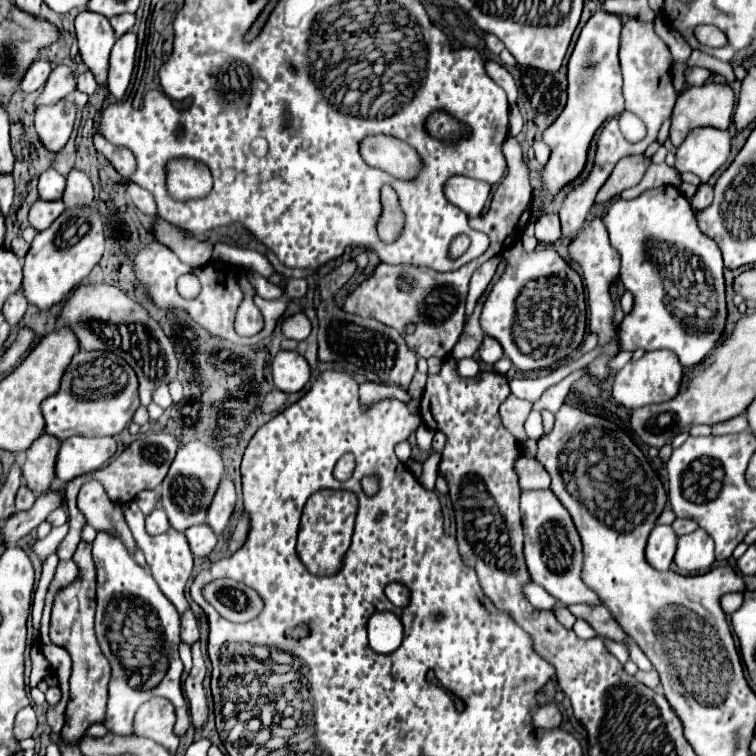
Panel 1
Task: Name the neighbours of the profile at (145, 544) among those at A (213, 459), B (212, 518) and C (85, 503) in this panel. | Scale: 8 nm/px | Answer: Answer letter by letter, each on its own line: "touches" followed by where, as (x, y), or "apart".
A: touches (175, 529)
B: apart
C: touches (128, 526)

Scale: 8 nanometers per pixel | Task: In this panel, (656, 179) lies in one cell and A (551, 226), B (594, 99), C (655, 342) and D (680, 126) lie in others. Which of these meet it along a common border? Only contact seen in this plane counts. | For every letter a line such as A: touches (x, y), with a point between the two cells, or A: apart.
A: apart
B: apart
C: touches (648, 190)
D: apart

